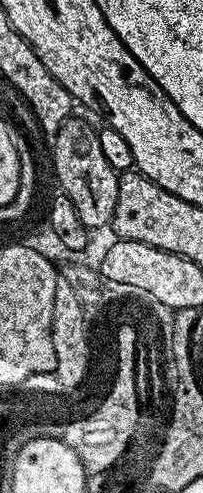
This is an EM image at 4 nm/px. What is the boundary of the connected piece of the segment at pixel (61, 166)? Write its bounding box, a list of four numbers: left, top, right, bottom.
[53,117,120,229]

